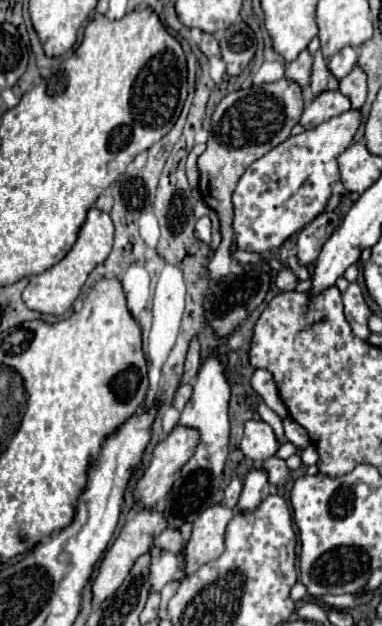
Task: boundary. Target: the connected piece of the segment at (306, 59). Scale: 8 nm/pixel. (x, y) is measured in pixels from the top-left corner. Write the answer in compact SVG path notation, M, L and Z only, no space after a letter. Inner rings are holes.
M304 49L294 61L288 63L286 77L294 79L296 83L300 83L304 87L306 81L308 81L308 77L310 77L310 69L312 69L312 55L310 55L308 49Z

